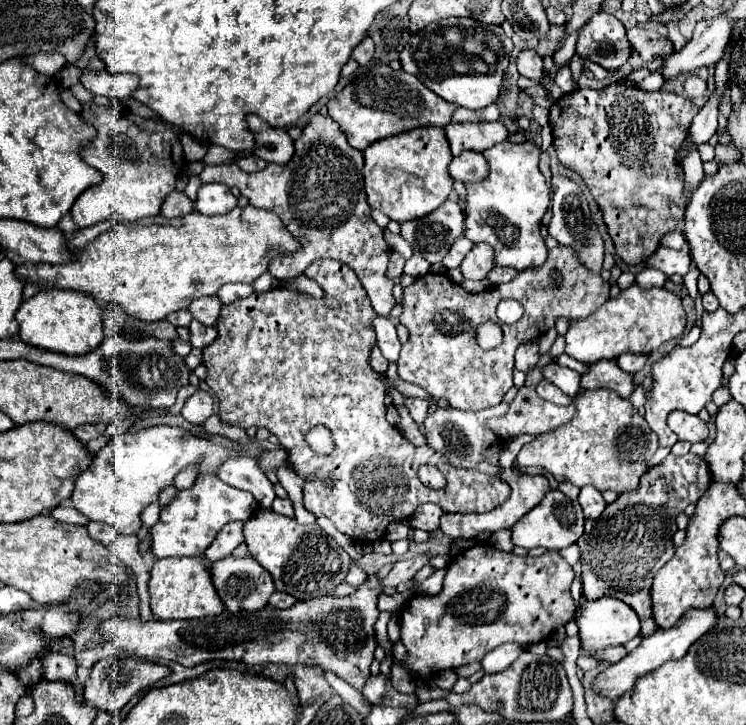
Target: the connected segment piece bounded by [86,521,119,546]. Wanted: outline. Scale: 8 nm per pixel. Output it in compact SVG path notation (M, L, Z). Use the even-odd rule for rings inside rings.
M90 521L86 528L93 539L100 541L105 546L114 541L119 535L114 528L100 522Z

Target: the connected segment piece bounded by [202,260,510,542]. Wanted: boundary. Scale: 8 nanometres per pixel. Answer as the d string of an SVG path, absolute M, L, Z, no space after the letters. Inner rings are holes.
M318 260L308 266L306 276L320 284L326 294L324 300L316 300L312 296L298 296L286 288L274 288L222 306L216 324L218 338L202 350L204 366L208 368L206 384L220 400L220 420L238 428L268 428L286 448L288 462L294 472L302 478L308 478L310 474L316 478L306 480L304 484L306 510L310 510L316 518L330 518L336 528L352 540L376 542L384 538L386 526L390 522L408 520L410 514L414 514L416 506L424 502L434 502L444 512L462 514L490 512L502 502L506 502L510 486L500 478L476 470L450 466L450 462L446 462L442 454L430 450L430 446L414 446L408 438L402 436L398 428L388 424L384 406L386 388L382 384L382 376L374 374L368 364L370 350L376 344L372 326L376 314L356 274L342 262ZM316 426L326 426L332 432L334 450L330 454L318 454L308 446L306 434ZM420 464L432 464L440 468L448 480L446 490L436 492L426 488L416 476ZM358 468L362 468L362 480L354 480L354 472ZM330 476L338 478L334 480L334 488L328 488Z

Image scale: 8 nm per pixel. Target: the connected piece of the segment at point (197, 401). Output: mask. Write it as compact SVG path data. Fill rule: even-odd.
M200 390L200 392L196 392L194 396L188 398L188 402L186 402L184 408L182 408L182 416L184 416L190 424L194 424L194 426L202 426L204 420L214 414L212 404L214 404L212 396L210 396L208 392L202 392L202 390Z

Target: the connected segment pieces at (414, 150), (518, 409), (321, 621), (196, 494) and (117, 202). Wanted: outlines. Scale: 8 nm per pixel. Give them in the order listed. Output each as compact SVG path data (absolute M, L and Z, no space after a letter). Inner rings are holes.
M428 126L422 130L408 130L406 134L396 134L394 138L386 138L382 142L374 142L364 150L364 188L368 194L368 204L372 208L382 210L390 220L406 222L416 220L430 214L438 208L448 194L452 192L452 178L448 174L448 164L452 162L450 146L446 142L444 128Z
M522 386L510 404L510 410L502 418L490 418L486 426L498 434L498 438L508 440L522 434L544 434L556 426L568 422L574 416L574 406L556 406L544 402L534 388Z
M378 574L366 580L348 596L322 596L306 602L296 602L288 610L264 608L260 612L240 612L230 616L212 616L202 620L172 620L172 622L142 622L128 618L112 618L100 626L100 634L116 646L138 658L164 658L182 666L196 666L208 660L240 660L252 666L278 664L310 664L322 670L336 672L356 690L366 686L370 664L374 660L374 622L378 620L378 598L384 594Z
M200 474L192 488L178 492L178 496L162 508L158 524L150 528L150 552L156 560L170 556L202 556L218 530L230 522L248 522L254 514L254 496L244 490L224 484L216 474Z
M92 104L92 110L84 106L82 116L98 130L94 142L82 150L82 158L104 174L104 182L88 188L82 198L74 202L70 214L78 228L94 226L104 220L130 222L158 216L162 202L176 188L176 178L184 164L180 138L174 134L172 126L120 112L114 106L100 108Z

